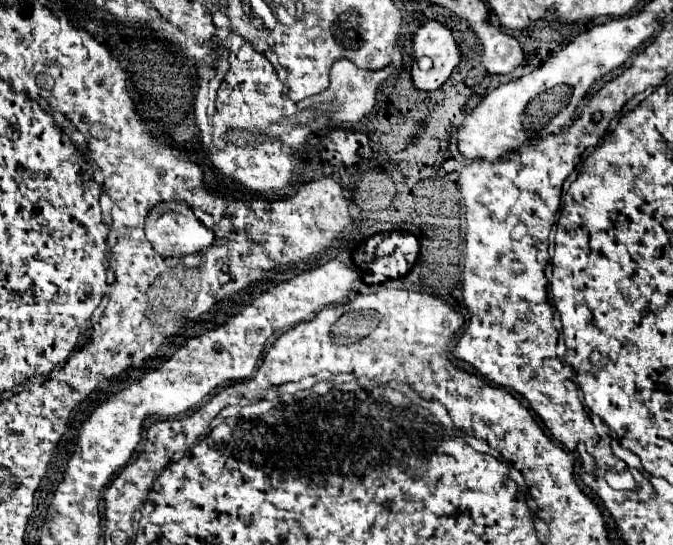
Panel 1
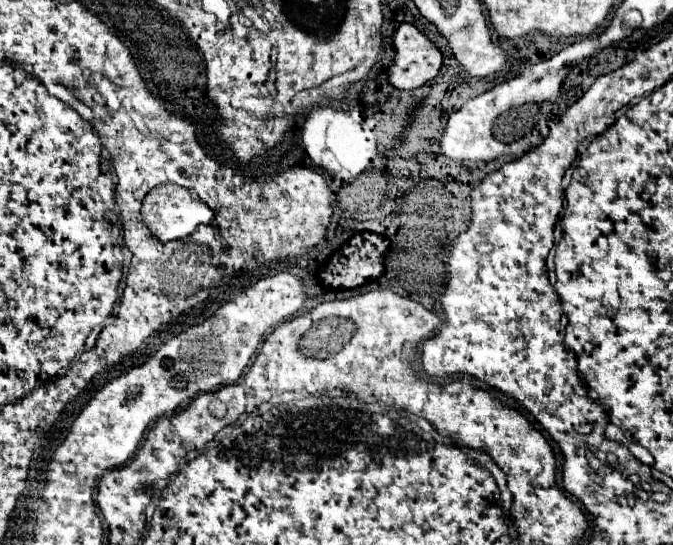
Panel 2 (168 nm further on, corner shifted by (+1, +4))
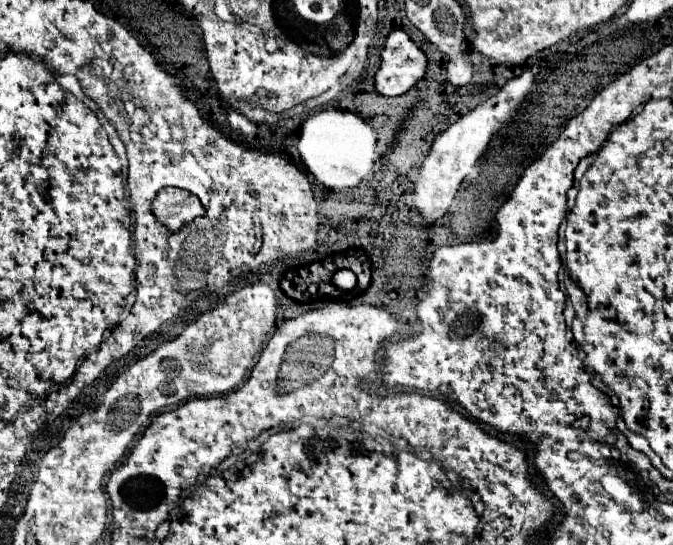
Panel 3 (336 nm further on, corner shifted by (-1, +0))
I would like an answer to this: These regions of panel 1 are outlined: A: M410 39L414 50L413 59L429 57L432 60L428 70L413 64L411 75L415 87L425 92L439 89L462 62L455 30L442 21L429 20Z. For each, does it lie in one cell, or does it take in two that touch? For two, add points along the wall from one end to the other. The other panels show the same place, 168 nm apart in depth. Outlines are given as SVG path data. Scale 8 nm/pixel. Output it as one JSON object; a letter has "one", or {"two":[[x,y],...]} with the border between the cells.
{"A":"one"}

